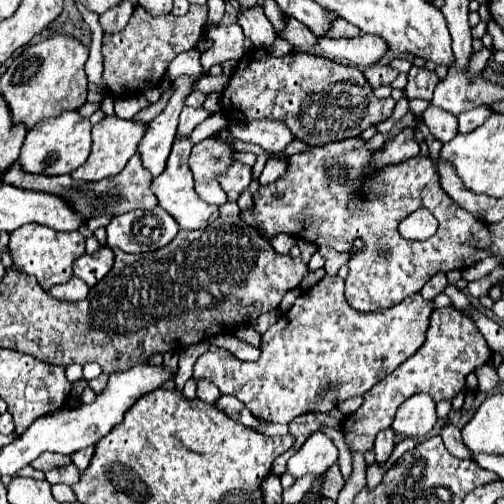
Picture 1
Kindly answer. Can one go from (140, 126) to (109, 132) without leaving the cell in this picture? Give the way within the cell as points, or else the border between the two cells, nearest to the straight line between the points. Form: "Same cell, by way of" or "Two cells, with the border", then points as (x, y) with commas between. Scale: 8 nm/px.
Same cell, by way of (125, 131)

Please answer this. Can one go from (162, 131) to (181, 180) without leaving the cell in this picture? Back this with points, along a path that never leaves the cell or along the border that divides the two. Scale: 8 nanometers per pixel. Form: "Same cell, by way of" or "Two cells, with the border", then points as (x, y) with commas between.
Two cells, with the border (153, 177), (157, 177), (158, 175), (161, 175), (164, 172), (168, 157), (170, 156), (174, 144), (174, 139), (177, 136)

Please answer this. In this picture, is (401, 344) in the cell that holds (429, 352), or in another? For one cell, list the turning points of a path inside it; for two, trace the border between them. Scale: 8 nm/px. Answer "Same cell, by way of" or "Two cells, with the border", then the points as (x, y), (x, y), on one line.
Two cells, with the border (412, 355), (424, 344), (433, 309)

